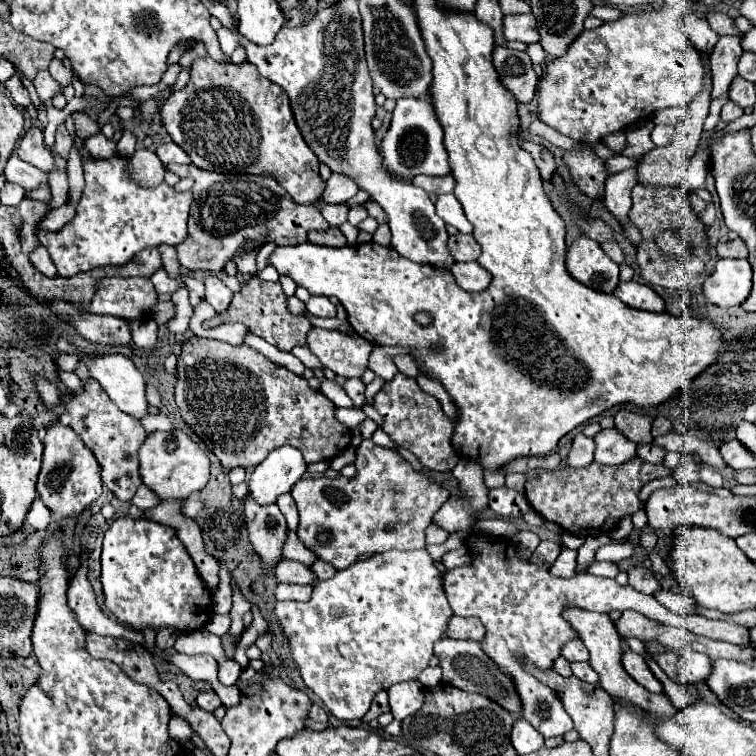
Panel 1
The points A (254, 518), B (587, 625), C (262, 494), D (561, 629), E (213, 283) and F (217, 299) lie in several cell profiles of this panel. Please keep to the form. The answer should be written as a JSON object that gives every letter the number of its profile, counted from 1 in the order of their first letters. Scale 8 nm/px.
{"A":1,"B":2,"C":3,"D":4,"E":5,"F":5}

